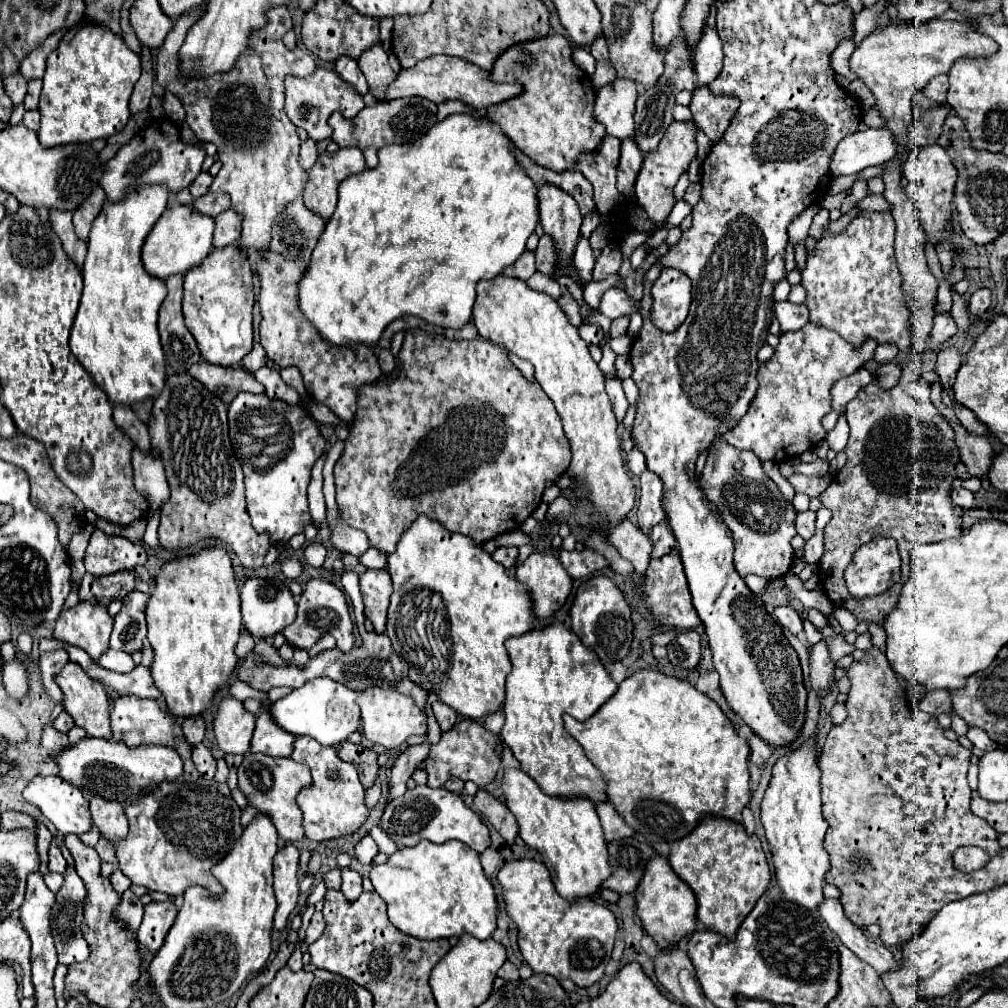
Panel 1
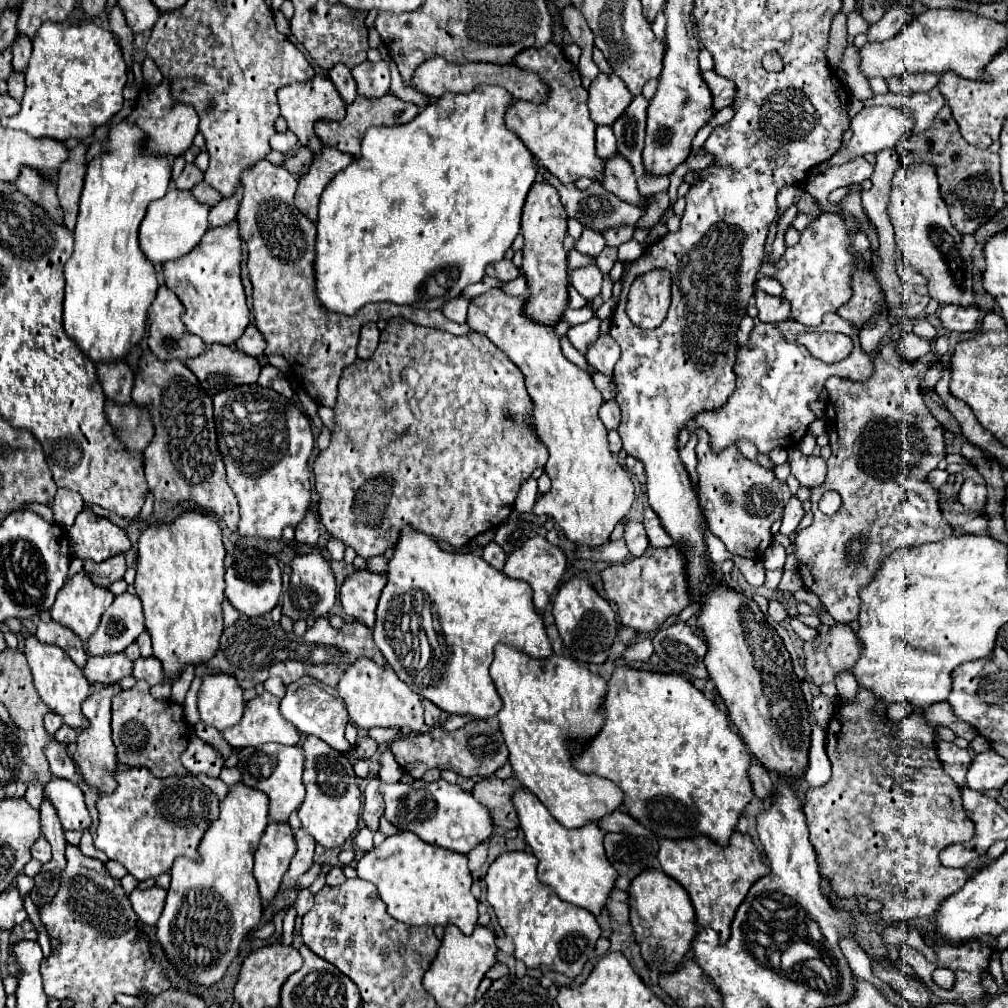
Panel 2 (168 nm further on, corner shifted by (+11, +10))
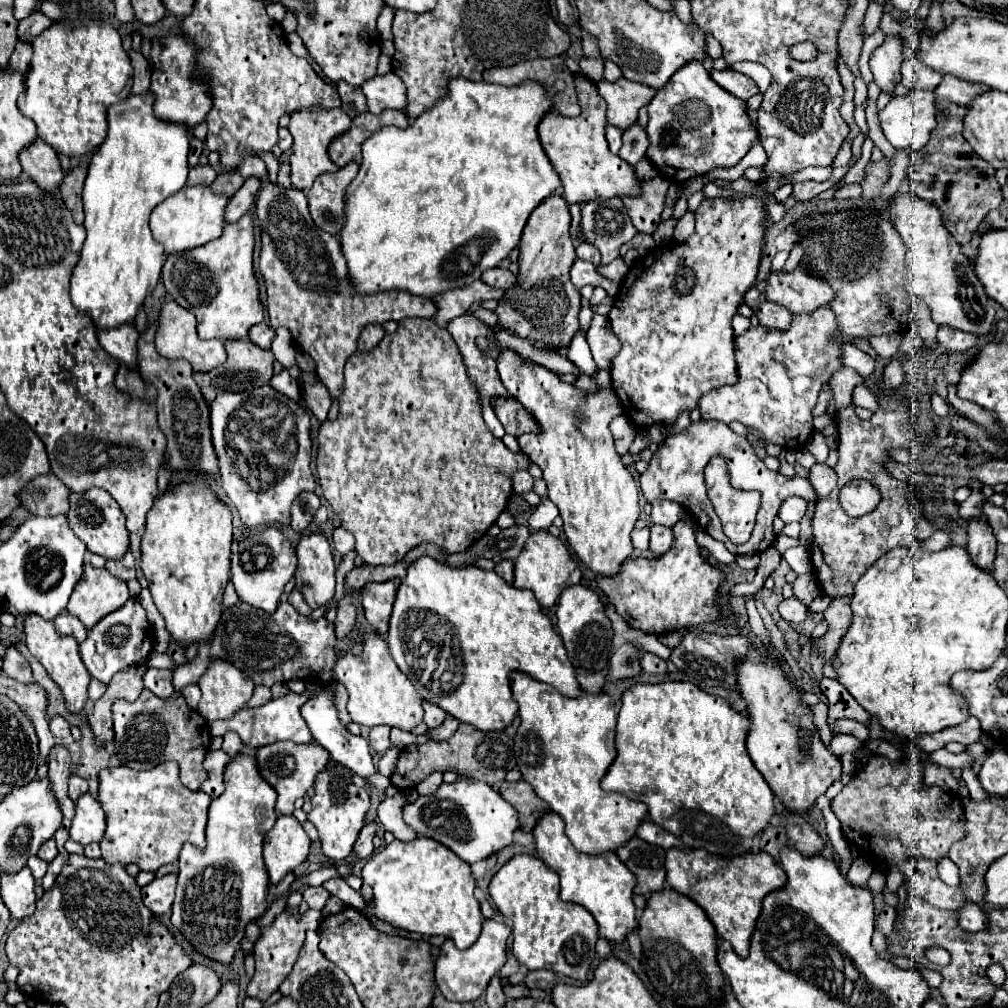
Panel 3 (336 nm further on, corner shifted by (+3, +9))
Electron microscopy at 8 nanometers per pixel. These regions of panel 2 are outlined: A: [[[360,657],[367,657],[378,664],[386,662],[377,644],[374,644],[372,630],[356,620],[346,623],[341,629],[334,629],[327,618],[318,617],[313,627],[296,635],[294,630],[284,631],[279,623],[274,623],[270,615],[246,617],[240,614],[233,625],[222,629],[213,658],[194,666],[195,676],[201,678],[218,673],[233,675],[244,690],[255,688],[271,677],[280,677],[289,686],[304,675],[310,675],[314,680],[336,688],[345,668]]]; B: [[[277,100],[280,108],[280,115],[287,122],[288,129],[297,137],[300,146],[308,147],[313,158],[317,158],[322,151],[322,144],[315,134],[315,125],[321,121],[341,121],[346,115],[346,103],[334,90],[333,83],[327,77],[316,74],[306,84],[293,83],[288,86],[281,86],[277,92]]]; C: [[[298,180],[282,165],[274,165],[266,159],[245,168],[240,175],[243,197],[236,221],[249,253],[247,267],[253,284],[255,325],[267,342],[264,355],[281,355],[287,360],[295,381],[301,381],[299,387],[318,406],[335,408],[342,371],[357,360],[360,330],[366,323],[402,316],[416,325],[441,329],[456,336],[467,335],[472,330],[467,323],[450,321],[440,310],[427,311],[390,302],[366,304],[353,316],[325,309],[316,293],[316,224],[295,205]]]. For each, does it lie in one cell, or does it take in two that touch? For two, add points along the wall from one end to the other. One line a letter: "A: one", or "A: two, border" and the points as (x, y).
A: one
B: one
C: one

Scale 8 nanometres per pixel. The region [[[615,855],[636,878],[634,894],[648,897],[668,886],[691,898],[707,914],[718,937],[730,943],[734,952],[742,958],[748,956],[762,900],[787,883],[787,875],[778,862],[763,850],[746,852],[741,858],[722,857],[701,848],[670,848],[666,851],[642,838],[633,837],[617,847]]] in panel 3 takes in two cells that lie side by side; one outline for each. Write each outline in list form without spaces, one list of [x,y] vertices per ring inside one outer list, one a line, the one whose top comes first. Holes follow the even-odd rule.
[[[633,837],[617,847],[615,855],[636,878],[634,894],[648,895],[666,888],[666,850]]]
[[[670,848],[666,851],[666,885],[673,890],[691,898],[695,904],[701,906],[709,921],[713,923],[720,939],[725,939],[736,954],[746,958],[749,953],[750,939],[756,920],[761,913],[762,900],[773,890],[781,889],[787,883],[787,875],[777,861],[767,852],[746,852],[741,858],[722,857],[707,850]]]

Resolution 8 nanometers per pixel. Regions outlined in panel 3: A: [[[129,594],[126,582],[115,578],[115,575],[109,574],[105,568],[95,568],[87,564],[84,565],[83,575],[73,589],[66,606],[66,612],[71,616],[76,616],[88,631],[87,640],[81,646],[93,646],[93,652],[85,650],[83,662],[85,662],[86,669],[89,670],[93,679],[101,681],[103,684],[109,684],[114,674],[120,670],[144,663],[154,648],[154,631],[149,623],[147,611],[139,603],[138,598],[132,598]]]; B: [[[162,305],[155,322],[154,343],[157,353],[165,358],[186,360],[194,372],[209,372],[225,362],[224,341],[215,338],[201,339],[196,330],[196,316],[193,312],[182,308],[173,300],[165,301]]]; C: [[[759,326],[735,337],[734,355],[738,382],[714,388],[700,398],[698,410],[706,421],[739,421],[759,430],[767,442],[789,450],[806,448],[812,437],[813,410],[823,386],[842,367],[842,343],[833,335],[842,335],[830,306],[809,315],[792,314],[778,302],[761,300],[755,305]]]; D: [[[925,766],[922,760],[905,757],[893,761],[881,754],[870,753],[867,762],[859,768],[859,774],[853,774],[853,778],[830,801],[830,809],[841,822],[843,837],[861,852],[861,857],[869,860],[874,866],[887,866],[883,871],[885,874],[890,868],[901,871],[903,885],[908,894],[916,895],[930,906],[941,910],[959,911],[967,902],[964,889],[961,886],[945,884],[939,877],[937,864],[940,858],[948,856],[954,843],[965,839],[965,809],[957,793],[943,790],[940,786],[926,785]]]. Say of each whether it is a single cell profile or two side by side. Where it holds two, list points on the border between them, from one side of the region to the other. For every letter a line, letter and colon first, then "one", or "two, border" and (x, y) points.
A: two, border (129, 596), (117, 609), (107, 613), (88, 631)
B: one
C: two, border (794, 315), (787, 329), (776, 329), (760, 325)
D: one

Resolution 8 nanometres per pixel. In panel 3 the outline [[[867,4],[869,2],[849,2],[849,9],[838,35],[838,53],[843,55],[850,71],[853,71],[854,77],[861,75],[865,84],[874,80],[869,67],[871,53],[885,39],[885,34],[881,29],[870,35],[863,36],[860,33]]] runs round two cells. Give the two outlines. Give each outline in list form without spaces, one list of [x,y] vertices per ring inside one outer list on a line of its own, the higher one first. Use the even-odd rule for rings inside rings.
[[[849,2],[849,9],[838,35],[838,53],[843,55],[850,71],[853,71],[854,77],[860,75],[858,61],[864,40],[860,27],[864,23],[867,4],[869,2]]]
[[[881,29],[876,30],[873,34],[864,35],[863,47],[861,50],[860,58],[858,61],[858,67],[860,70],[860,75],[863,77],[863,81],[865,84],[874,80],[874,76],[871,73],[869,67],[869,59],[871,57],[871,53],[875,48],[878,48],[879,45],[885,39],[885,34]]]

